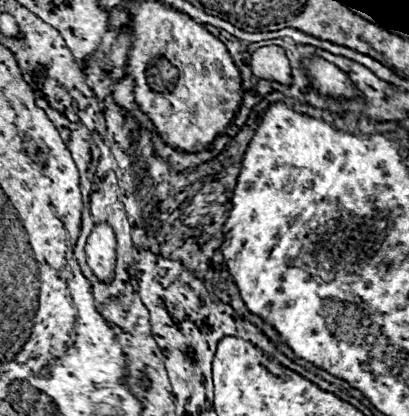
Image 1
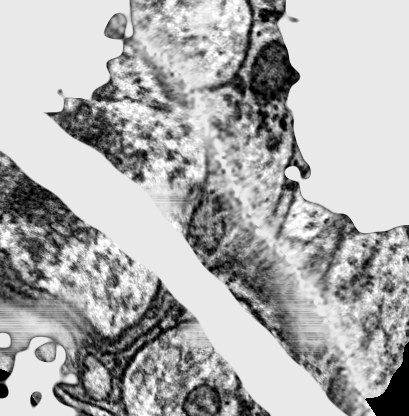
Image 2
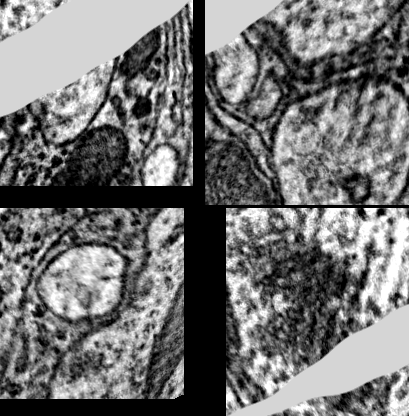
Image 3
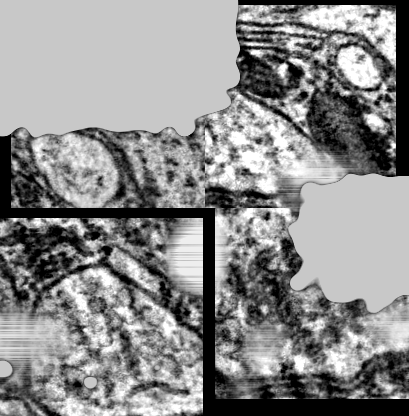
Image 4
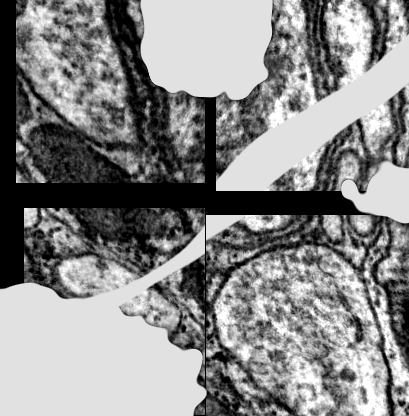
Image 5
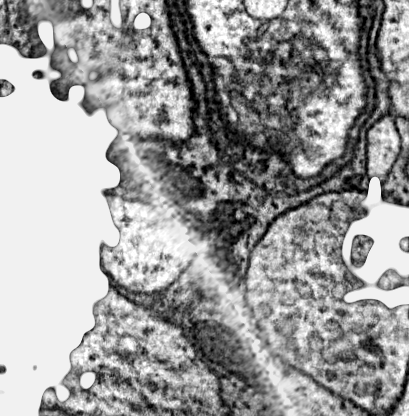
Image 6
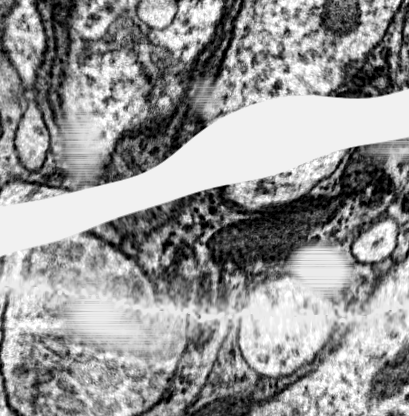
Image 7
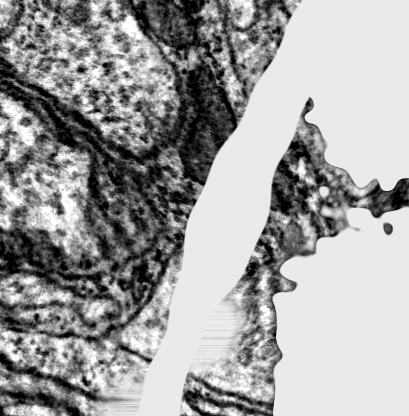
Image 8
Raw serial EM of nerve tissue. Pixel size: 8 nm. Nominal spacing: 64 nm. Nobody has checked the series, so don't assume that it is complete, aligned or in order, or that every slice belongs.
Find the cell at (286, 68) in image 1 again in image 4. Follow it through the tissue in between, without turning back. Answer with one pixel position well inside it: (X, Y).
(9, 406)

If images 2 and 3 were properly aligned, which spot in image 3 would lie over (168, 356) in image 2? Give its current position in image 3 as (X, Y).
(355, 119)

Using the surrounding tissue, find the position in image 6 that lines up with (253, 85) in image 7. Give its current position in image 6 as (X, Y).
(154, 86)

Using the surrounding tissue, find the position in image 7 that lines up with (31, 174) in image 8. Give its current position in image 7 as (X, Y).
(139, 52)

